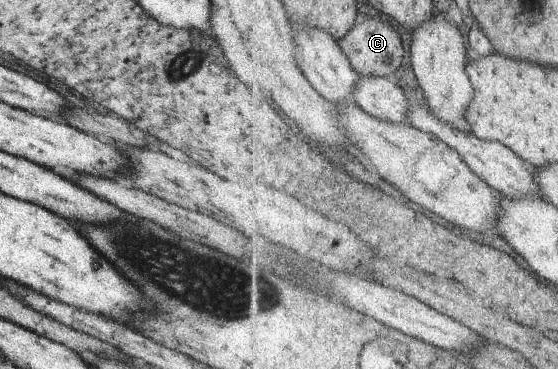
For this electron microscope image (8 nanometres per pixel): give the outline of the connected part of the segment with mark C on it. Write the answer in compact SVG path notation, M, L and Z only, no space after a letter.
M365 18L339 40L359 75L393 77L403 64L403 42L399 32L383 18Z

